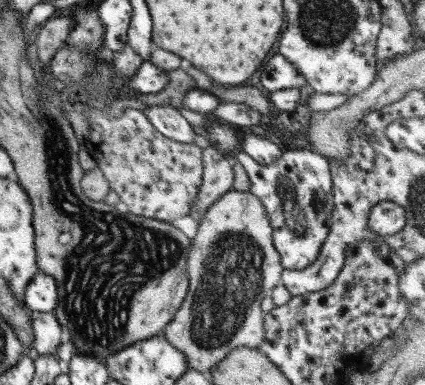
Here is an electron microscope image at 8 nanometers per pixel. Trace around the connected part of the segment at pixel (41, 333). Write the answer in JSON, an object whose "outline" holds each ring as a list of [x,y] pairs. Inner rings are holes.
{"outline":[[[29,311],[31,327],[33,327],[32,355],[51,354],[64,339],[63,329],[54,314]]]}

